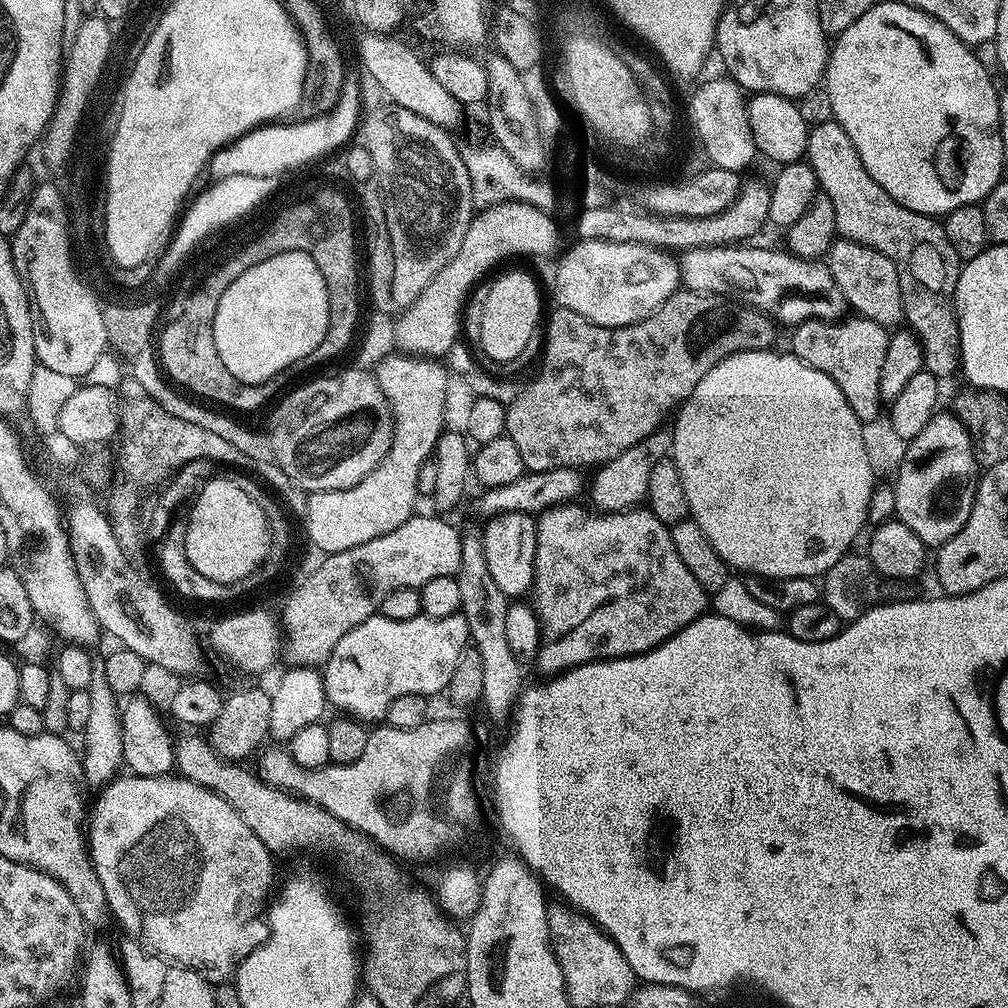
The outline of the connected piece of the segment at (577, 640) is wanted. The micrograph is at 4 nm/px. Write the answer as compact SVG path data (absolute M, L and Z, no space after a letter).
M580 502L560 504L557 508L548 508L539 513L536 522L536 553L534 554L534 576L530 589L530 605L536 612L537 622L540 624L540 646L536 651L534 661L547 674L568 672L583 664L593 664L595 660L618 660L625 656L642 656L651 648L664 644L674 634L678 634L686 626L690 626L699 616L705 615L710 604L709 593L698 584L693 574L690 574L686 565L678 556L674 548L672 529L662 523L644 506L633 506L620 512L593 510L583 508Z

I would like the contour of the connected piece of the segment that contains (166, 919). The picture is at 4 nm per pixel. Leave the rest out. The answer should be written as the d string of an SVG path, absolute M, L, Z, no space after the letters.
M120 774L111 783L105 785L100 796L96 800L96 809L90 812L90 827L86 832L88 847L92 853L92 864L96 867L98 882L102 882L102 890L106 890L108 911L125 928L127 935L143 946L151 955L162 956L171 960L174 964L180 964L183 968L189 968L199 974L203 980L217 982L233 975L238 964L236 956L236 935L255 918L256 915L265 911L269 903L268 895L276 884L276 864L274 854L269 850L262 838L238 818L234 806L226 802L218 793L211 792L208 788L198 786L194 782L181 778L176 774L167 776L133 776Z

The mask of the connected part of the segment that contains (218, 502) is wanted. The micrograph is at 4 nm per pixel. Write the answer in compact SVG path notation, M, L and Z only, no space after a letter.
M235 479L209 480L196 493L191 508L192 513L186 516L186 556L203 577L220 584L238 582L256 572L267 559L272 540L268 519L262 507L236 485Z

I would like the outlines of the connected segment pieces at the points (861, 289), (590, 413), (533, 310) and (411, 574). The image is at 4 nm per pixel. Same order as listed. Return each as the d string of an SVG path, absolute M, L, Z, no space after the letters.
M840 238L832 244L826 263L838 288L842 290L849 307L863 319L878 322L887 328L899 327L904 320L904 303L901 294L901 279L897 267L890 258L860 243Z
M678 290L670 298L666 298L663 306L656 309L646 319L634 322L630 326L618 326L617 328L598 326L594 322L582 318L582 314L574 314L574 310L569 308L559 306L553 308L553 312L549 316L547 313L546 316L548 333L544 336L544 361L540 364L540 373L528 385L524 384L519 389L517 397L507 405L505 414L504 431L510 438L510 442L514 442L514 446L518 446L518 455L522 458L525 469L529 472L545 472L559 468L586 470L590 464L592 464L591 466L599 466L607 460L618 458L618 454L622 454L622 450L630 450L630 446L634 446L634 442L642 442L642 438L646 438L646 434L661 427L667 421L664 419L667 418L668 411L670 411L670 416L673 409L683 404L694 390L694 386L698 386L698 382L702 382L702 378L706 378L706 374L710 374L710 370L715 364L739 352L759 352L771 349L773 347L772 339L775 338L776 331L778 331L772 317L764 315L756 308L748 307L743 302L737 302L735 299L723 296L714 296L711 292Z
M504 272L492 285L488 288L488 293L484 296L484 313L480 316L480 348L492 360L497 360L498 363L504 364L507 360L516 360L528 348L528 343L532 340L532 335L536 332L536 327L542 324L542 312L540 316L540 288L536 285L536 280L528 272Z
M412 515L406 522L402 522L402 526L390 530L390 534L370 538L370 542L362 542L362 546L350 546L350 550L325 555L324 561L316 568L316 576L310 577L301 588L293 590L288 600L288 609L284 612L284 626L282 622L283 631L284 628L288 631L288 645L282 648L285 665L293 668L316 668L323 665L334 646L338 646L338 642L350 629L379 613L382 598L386 598L390 590L421 589L432 578L457 575L462 553L461 529L447 524L444 521L447 519L439 515L420 515Z

